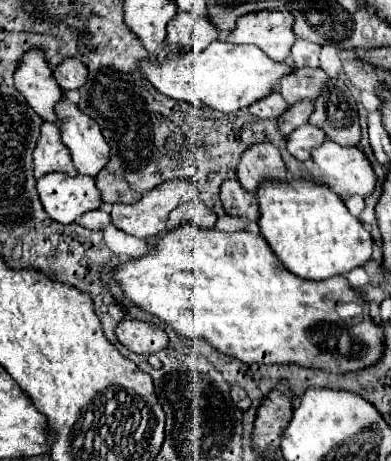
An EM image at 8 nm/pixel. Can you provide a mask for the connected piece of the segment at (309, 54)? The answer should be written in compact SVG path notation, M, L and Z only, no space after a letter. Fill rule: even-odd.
M298 38L294 42L294 46L292 46L294 68L304 68L304 66L316 68L316 66L320 66L318 56L320 56L320 44L314 44L314 42L308 42L308 40Z

